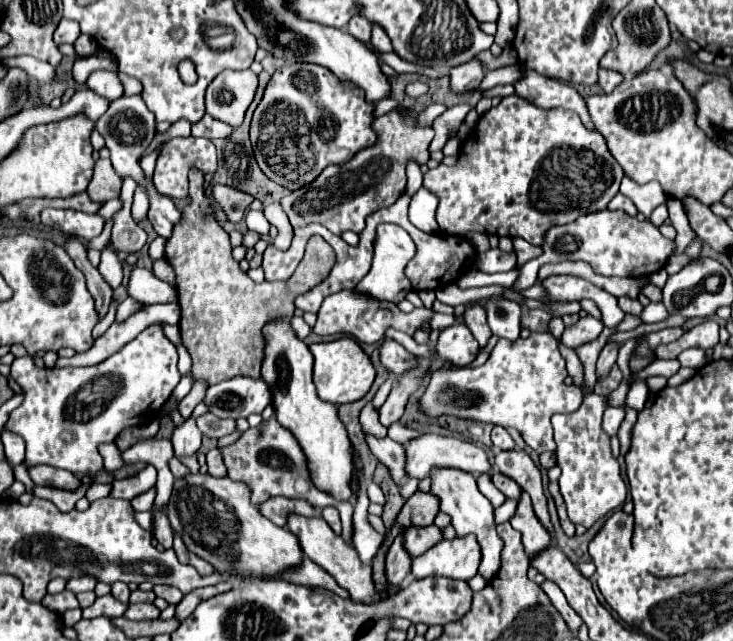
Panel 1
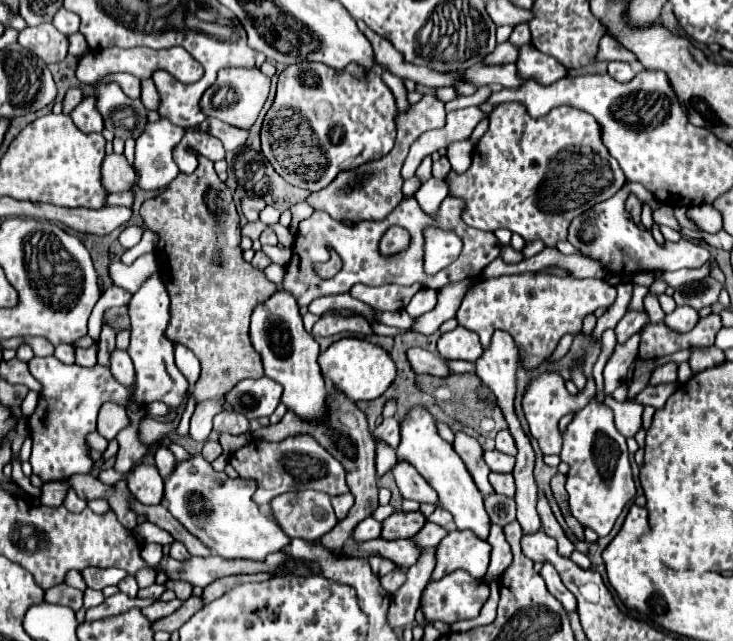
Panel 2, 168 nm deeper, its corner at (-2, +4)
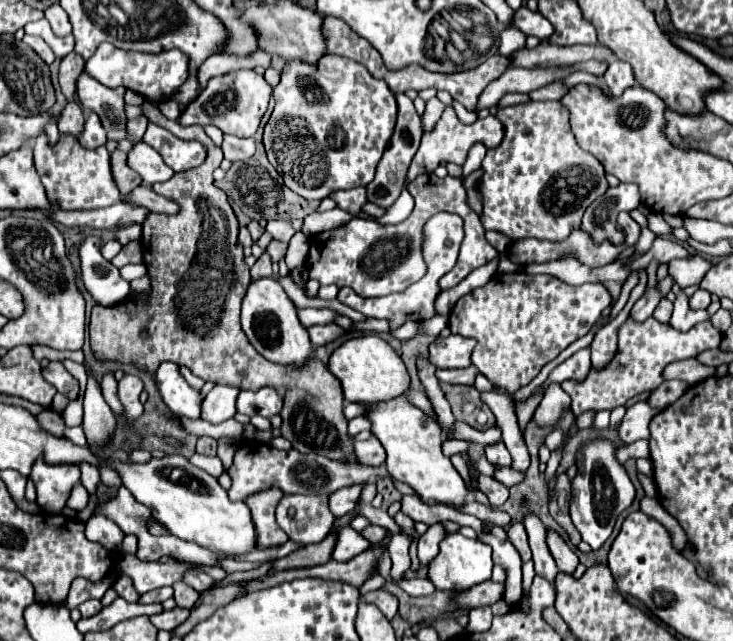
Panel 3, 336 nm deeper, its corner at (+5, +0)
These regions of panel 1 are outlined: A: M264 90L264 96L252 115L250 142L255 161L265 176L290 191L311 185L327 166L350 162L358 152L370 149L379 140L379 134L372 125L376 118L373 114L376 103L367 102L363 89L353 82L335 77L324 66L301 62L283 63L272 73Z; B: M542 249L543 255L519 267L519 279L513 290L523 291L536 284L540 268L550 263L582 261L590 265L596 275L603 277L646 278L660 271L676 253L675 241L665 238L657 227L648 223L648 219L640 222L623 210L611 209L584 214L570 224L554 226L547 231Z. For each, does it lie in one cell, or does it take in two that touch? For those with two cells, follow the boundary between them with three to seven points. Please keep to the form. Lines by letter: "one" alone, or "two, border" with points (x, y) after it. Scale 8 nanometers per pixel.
A: one
B: one

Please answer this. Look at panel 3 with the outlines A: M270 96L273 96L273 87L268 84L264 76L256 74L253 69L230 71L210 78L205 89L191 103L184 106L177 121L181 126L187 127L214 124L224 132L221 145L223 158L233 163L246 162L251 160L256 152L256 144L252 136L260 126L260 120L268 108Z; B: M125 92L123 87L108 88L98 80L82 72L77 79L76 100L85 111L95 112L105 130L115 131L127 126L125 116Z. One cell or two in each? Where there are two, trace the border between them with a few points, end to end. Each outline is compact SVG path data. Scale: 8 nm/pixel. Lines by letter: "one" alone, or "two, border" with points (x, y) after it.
A: two, border (224, 135), (232, 134), (244, 138), (251, 137)
B: one

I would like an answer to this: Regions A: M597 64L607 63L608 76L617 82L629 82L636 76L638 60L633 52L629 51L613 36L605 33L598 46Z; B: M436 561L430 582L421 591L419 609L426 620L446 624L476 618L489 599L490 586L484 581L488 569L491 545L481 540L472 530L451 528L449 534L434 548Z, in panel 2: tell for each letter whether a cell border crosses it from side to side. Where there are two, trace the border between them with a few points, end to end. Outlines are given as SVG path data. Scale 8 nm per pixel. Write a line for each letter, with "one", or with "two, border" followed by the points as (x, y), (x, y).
A: two, border (607, 63), (612, 60), (619, 60), (627, 61), (636, 66)
B: two, border (431, 579), (443, 577), (455, 569), (462, 569), (474, 577), (483, 579)

